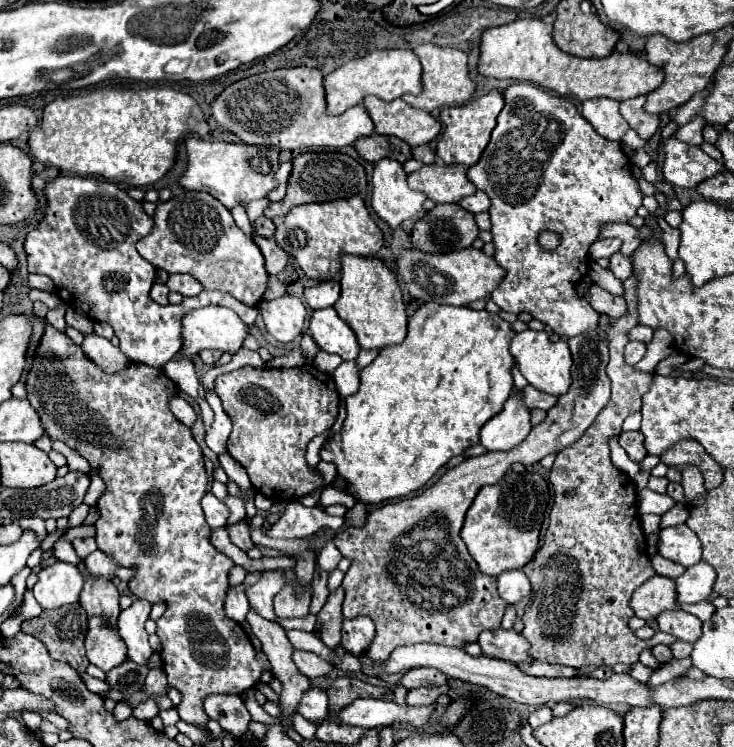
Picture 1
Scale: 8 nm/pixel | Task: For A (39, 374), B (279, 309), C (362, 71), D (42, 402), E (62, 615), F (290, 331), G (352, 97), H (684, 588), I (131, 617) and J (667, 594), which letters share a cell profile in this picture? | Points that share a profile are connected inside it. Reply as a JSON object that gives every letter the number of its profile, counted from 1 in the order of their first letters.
{"A":1,"B":2,"C":3,"D":1,"E":4,"F":2,"G":3,"H":5,"I":6,"J":7}

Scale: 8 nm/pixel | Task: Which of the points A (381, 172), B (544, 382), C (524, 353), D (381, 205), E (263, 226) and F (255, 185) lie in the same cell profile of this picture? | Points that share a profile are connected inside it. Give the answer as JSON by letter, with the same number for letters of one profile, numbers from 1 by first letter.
{"A":1,"B":2,"C":2,"D":1,"E":3,"F":4}

